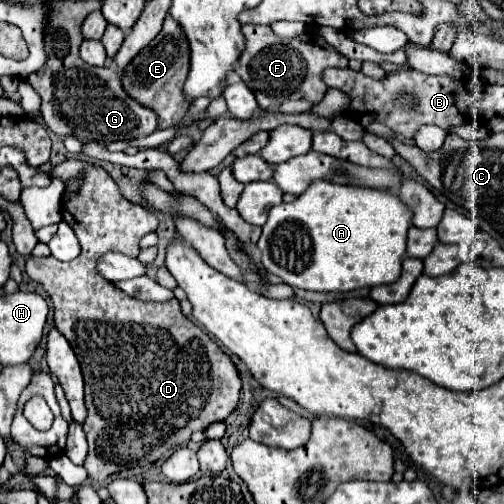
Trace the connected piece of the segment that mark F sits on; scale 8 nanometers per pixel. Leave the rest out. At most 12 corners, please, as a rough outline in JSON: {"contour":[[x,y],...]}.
{"contour":[[244,25],[234,71],[262,109],[320,103],[348,59],[318,35]]}

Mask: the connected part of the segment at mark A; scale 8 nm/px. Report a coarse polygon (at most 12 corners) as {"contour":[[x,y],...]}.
{"contour":[[316,181],[268,211],[262,267],[292,289],[400,277],[412,215]]}

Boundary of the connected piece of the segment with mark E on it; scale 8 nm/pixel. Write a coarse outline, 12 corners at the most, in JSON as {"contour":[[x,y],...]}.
{"contour":[[168,15],[158,37],[122,71],[128,95],[184,119],[190,47]]}

